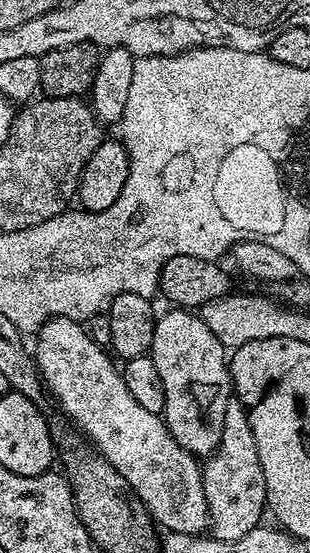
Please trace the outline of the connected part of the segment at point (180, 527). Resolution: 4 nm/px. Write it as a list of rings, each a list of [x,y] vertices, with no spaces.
[[[54,316],[35,333],[34,359],[40,378],[59,411],[108,459],[110,466],[126,478],[153,521],[168,532],[201,535],[208,528],[201,461],[178,446],[164,425],[163,415],[147,412],[130,395],[123,371],[109,349],[99,345],[81,321]]]

